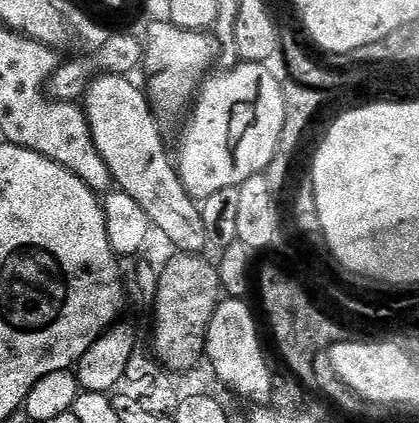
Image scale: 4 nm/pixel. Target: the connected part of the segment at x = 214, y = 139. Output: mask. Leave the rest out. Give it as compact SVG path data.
M236 63L229 73L209 76L199 86L190 109L192 118L184 125L180 150L174 153L174 164L182 187L197 202L203 203L217 191L237 188L246 179L261 176L281 152L280 140L282 127L286 123L288 101L279 79L268 68L264 63Z

